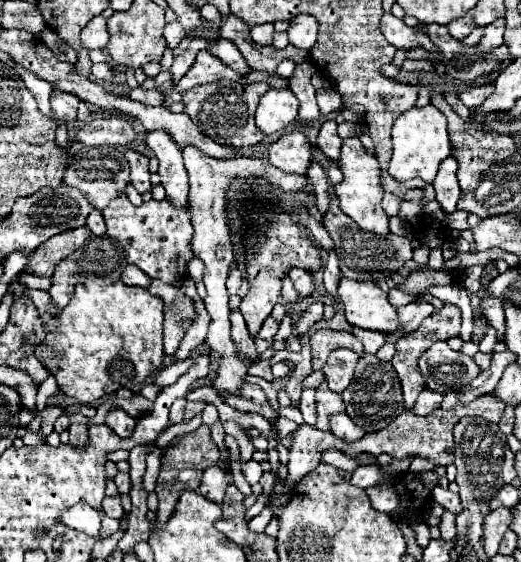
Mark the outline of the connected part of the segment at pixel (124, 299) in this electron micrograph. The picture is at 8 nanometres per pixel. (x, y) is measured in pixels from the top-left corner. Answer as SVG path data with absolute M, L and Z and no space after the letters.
M105 278L81 282L75 286L75 294L63 310L53 308L49 294L43 290L25 288L23 294L37 306L47 334L35 348L37 360L57 378L61 392L77 398L81 404L93 404L101 396L109 396L119 388L139 390L163 364L163 300L149 294L147 288L127 286L121 280Z

